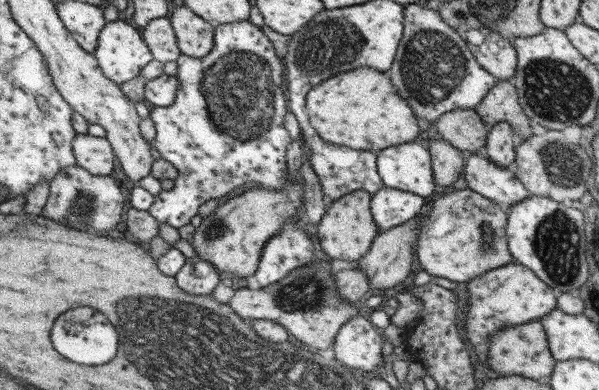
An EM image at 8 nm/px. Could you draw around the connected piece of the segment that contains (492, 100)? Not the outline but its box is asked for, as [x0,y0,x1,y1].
[474,79,532,141]

